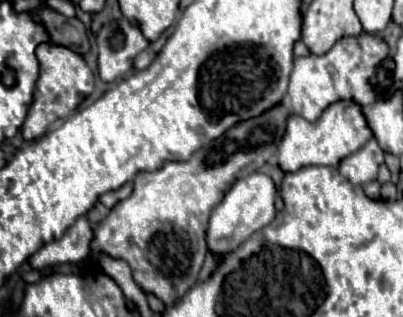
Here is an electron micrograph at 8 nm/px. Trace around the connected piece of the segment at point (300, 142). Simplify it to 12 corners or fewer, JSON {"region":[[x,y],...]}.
{"region":[[353,101],[329,105],[319,121],[287,117],[279,167],[337,167],[369,141]]}

